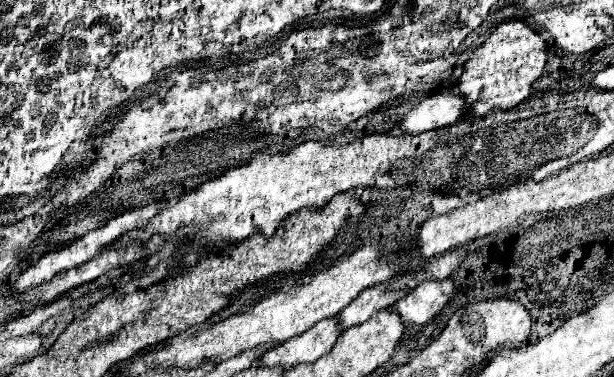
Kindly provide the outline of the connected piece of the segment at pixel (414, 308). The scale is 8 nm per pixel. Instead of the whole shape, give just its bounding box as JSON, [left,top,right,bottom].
[391,278,453,324]

